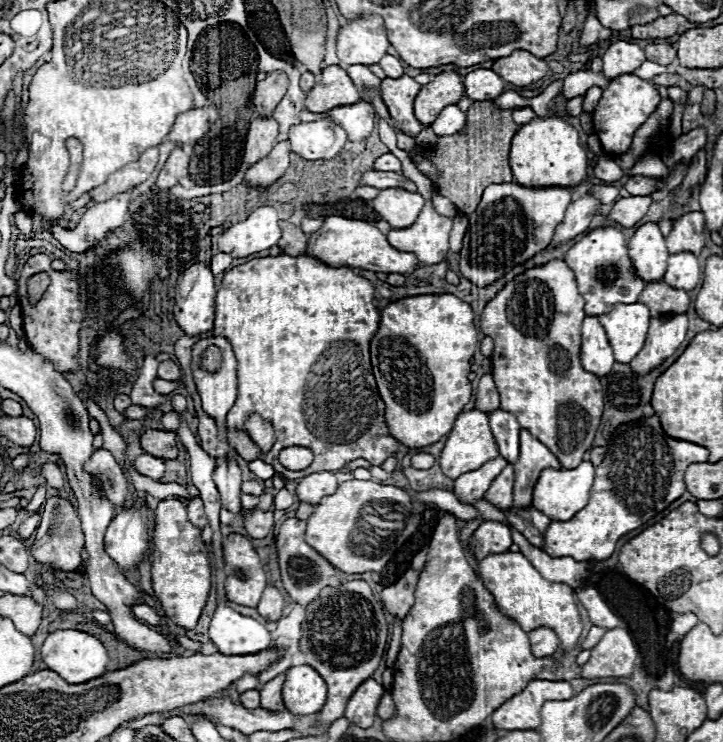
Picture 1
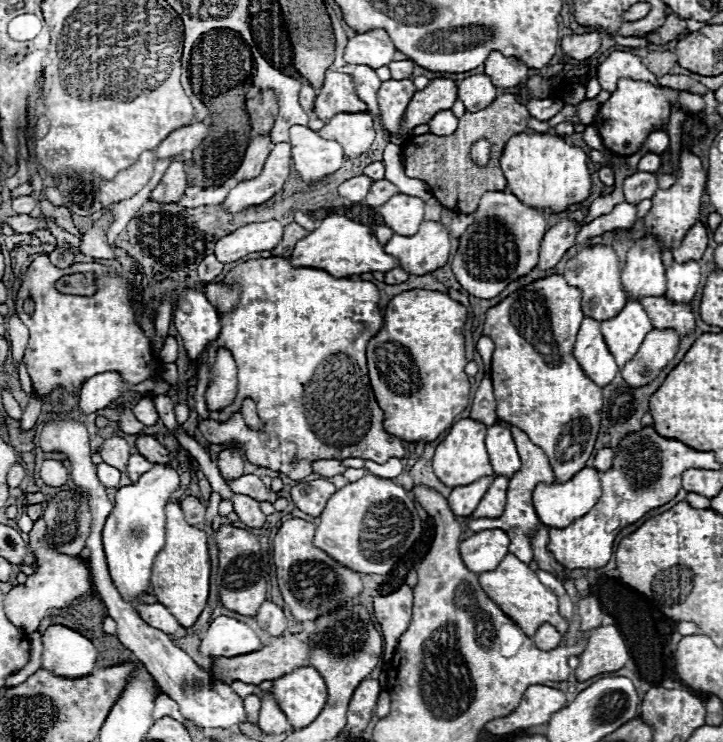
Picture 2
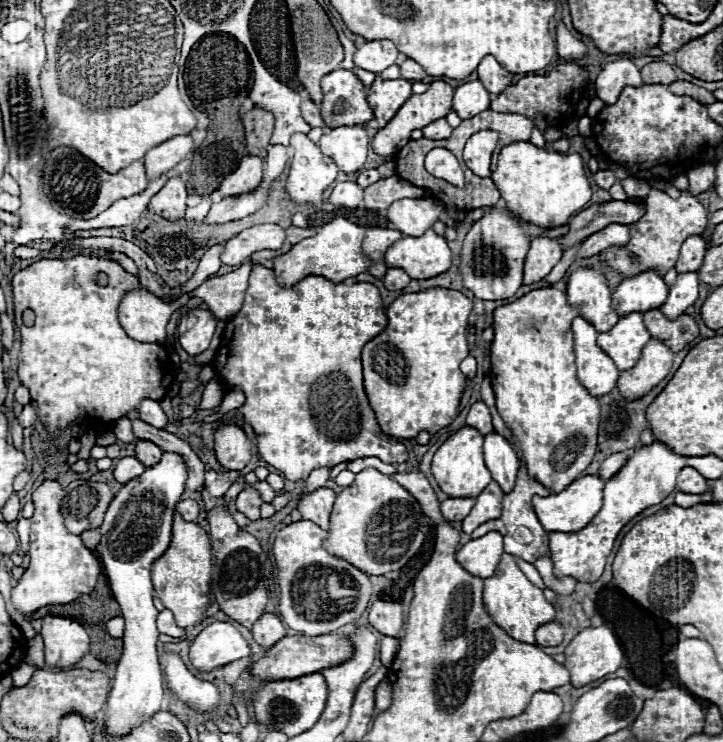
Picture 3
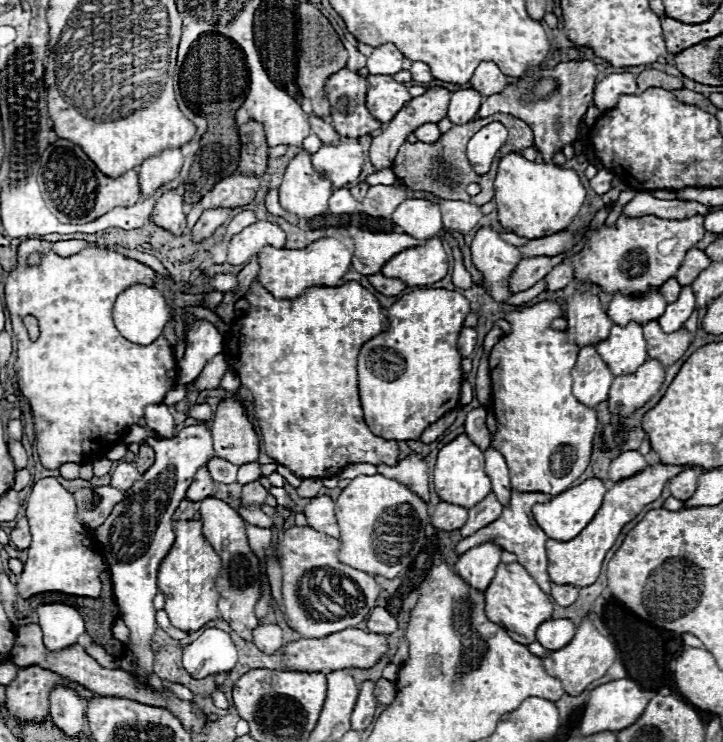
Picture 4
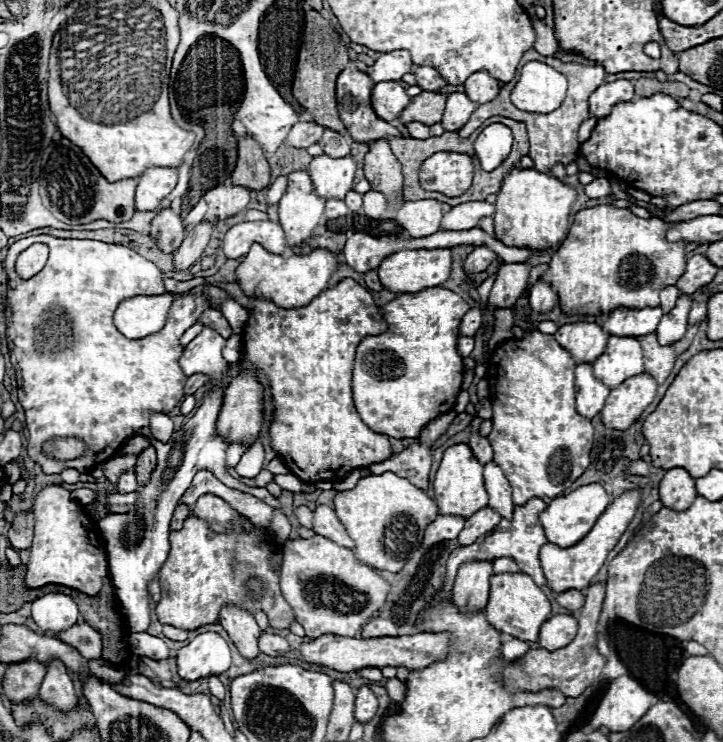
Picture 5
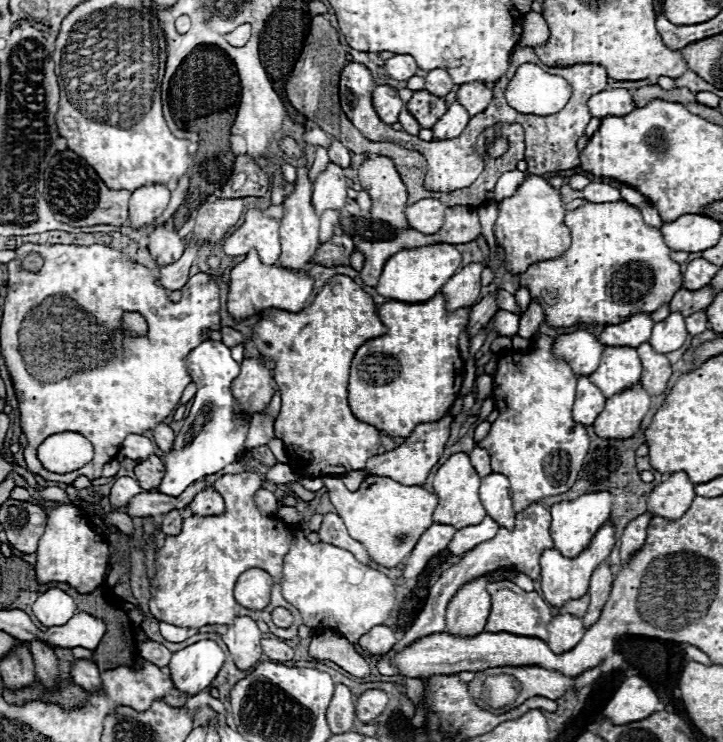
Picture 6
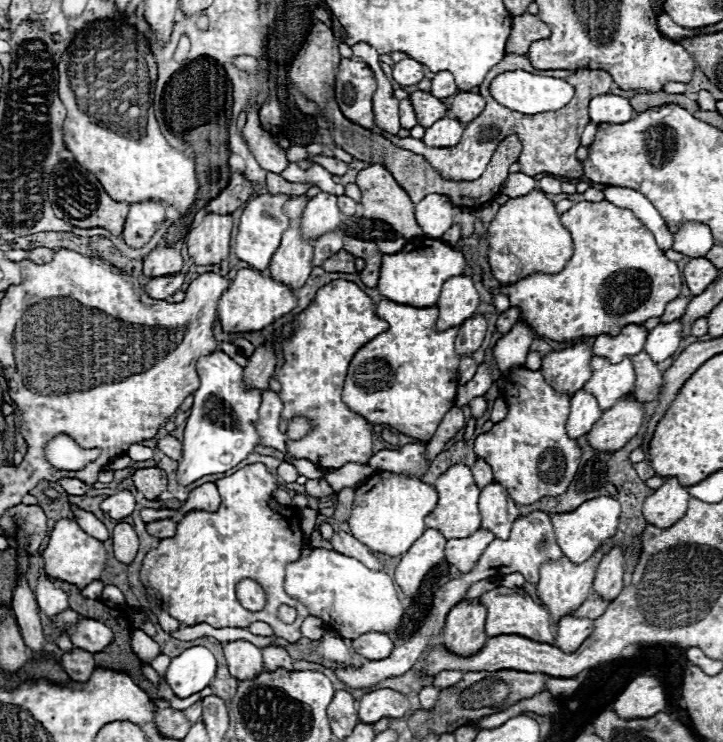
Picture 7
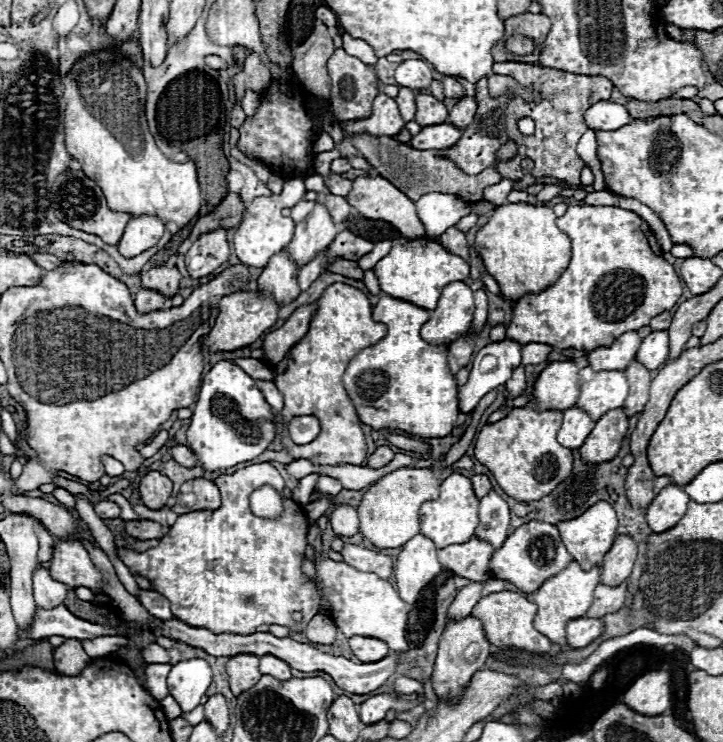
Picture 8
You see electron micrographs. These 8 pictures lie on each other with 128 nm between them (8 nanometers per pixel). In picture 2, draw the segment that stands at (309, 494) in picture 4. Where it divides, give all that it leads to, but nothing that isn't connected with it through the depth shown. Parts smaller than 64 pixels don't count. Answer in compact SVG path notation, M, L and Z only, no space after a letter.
M318 460L312 464L312 468L316 474L320 474L324 478L332 478L336 474L342 474L348 466L344 466L340 460Z

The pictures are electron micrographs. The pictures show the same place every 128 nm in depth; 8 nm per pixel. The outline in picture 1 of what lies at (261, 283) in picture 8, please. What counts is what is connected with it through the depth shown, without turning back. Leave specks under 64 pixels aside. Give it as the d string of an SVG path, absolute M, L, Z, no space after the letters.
M328 112L322 114L320 120L300 122L290 128L292 152L306 160L330 160L340 154L346 140L346 130L342 130Z

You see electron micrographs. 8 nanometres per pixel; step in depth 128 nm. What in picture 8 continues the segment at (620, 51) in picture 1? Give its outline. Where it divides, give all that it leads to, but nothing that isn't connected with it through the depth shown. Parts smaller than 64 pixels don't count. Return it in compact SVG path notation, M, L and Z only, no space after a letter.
M600 100L586 110L584 120L588 128L594 130L618 130L618 126L626 126L626 122L632 122L632 116L628 114L626 106L610 100Z

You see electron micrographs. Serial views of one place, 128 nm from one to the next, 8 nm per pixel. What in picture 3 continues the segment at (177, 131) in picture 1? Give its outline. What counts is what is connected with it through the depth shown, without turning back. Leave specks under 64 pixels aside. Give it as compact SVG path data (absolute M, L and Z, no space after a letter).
M182 134L182 136L174 136L170 140L162 142L154 150L150 150L144 156L148 178L152 180L152 178L164 174L166 170L174 168L180 160L186 158L186 154L192 150L192 146L194 146L194 138L190 134Z

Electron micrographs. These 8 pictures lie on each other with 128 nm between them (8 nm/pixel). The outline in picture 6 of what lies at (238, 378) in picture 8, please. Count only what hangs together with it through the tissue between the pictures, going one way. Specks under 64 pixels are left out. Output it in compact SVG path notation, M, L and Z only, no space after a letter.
M204 340L188 354L186 366L192 382L198 386L198 392L182 430L176 434L172 450L162 456L166 472L156 490L166 496L180 496L192 482L238 462L244 454L244 440L248 432L248 420L238 412L238 404L230 392L232 380L240 374L240 364L230 356L230 348L220 340Z

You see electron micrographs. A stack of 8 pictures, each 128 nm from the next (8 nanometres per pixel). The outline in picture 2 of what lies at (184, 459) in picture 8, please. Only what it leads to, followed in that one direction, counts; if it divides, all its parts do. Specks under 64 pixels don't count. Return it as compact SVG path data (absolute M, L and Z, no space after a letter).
M142 398L132 410L134 410L134 416L138 418L138 422L142 422L144 426L152 426L158 420L158 414L156 414L150 398Z

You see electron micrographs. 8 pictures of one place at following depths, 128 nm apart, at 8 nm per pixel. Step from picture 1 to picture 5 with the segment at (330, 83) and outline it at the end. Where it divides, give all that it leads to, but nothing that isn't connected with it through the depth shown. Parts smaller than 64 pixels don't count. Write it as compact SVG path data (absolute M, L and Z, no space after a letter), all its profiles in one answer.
M342 70L338 80L336 80L336 106L338 106L338 114L342 118L342 124L346 126L348 136L354 142L370 142L370 140L378 140L384 136L400 136L400 130L390 126L386 120L380 120L372 106L370 106L370 92L372 92L374 82L370 80L370 76L366 72L360 70Z

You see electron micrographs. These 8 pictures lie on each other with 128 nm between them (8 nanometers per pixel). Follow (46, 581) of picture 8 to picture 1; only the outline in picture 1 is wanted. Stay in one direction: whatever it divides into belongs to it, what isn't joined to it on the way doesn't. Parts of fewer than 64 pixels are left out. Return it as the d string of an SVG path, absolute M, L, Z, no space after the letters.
M82 630L50 632L42 646L42 660L48 670L54 670L56 674L60 674L68 684L84 684L94 678L100 678L102 674L108 672L106 666L110 662L108 650L104 648L104 644L98 638L94 638Z

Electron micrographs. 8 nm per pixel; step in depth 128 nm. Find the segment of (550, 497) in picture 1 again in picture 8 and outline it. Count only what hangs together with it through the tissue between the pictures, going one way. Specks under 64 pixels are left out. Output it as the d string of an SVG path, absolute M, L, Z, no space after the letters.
M596 502L594 506L590 506L590 510L586 510L578 518L572 518L572 520L566 520L566 522L558 522L556 526L558 526L562 542L564 542L566 550L572 554L572 558L584 570L590 570L592 566L602 566L602 558L610 550L610 546L612 546L612 542L616 538L618 516L616 516L616 510L612 508L612 504Z

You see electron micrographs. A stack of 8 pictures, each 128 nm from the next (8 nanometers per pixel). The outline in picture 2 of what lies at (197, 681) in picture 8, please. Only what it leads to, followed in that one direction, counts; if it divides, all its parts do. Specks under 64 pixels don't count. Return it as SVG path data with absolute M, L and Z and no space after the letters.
M218 616L210 622L202 636L200 652L208 656L242 656L262 648L256 630L228 616Z

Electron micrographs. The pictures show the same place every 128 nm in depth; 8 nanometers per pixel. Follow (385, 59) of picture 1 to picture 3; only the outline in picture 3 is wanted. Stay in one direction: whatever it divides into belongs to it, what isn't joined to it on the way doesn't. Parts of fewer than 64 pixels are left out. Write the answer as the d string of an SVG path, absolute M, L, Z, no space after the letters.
M410 58L400 64L400 74L402 74L402 78L406 78L406 80L422 80L422 78L426 76L426 72L422 70L422 66L416 64L416 62L410 60Z

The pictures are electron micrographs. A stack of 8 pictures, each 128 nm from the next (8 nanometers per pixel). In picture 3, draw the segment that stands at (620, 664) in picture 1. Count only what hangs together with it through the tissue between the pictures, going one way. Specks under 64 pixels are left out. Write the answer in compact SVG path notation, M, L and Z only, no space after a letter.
M608 626L582 630L566 648L564 666L570 670L574 686L586 686L604 674L616 672L624 662L624 652Z

